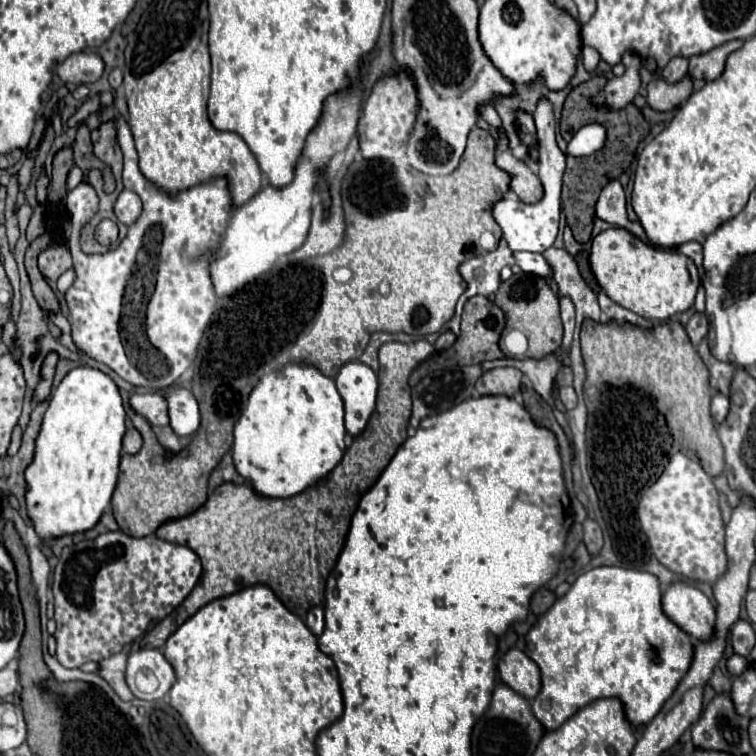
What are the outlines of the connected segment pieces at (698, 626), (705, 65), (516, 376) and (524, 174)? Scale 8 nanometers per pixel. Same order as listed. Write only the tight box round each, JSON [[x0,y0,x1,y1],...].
[[662,581,716,641],[690,41,742,81],[476,367,522,397],[496,149,544,203]]

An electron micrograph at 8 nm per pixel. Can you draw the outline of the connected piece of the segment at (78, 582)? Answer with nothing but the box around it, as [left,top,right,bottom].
[52,531,202,667]

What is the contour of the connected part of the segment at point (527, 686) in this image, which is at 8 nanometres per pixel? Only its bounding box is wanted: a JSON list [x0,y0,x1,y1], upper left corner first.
[498,649,540,701]

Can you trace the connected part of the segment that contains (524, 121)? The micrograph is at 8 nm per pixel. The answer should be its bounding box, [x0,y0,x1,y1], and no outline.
[518,113,538,161]

